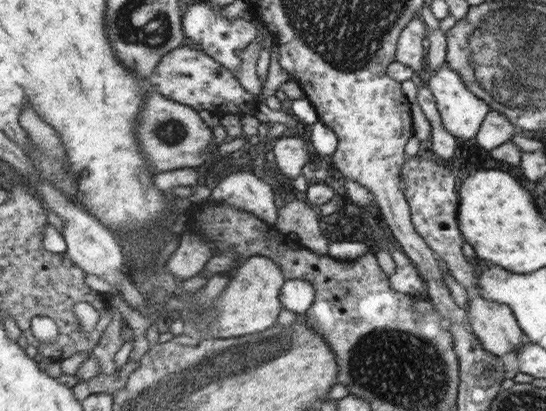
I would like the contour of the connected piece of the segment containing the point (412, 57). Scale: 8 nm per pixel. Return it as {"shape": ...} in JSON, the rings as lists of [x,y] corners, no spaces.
{"shape":[[[413,19],[401,31],[400,37],[397,39],[396,60],[398,63],[409,67],[418,75],[418,69],[422,67],[424,61],[424,47],[422,47],[422,39],[426,35],[424,23]]]}

